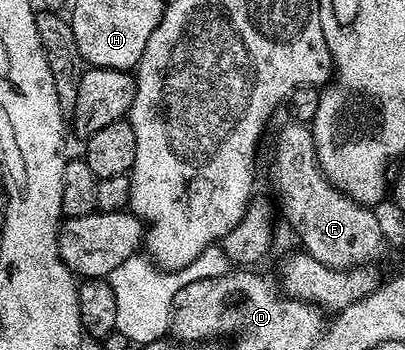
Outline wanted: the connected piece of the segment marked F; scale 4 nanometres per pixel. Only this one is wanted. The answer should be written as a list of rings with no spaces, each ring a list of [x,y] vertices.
[[[289,120],[289,125],[276,137],[276,189],[284,204],[284,217],[288,225],[300,236],[303,252],[318,263],[326,263],[328,269],[358,269],[371,266],[384,253],[384,229],[376,218],[375,208],[359,205],[341,189],[335,189],[326,178],[318,163],[312,130],[303,121]]]

